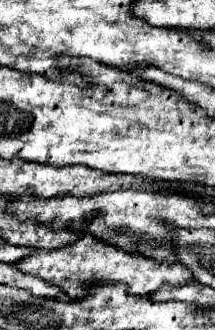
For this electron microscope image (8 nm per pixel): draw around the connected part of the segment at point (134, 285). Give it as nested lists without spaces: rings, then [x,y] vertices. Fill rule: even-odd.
[[[84,233],[84,237],[80,237],[74,245],[66,245],[66,247],[50,251],[50,253],[36,249],[36,253],[32,253],[24,261],[16,263],[16,267],[24,273],[36,275],[36,277],[60,287],[72,299],[86,297],[90,285],[100,283],[100,281],[126,283],[128,291],[132,291],[134,295],[150,295],[154,291],[158,291],[162,285],[182,287],[186,283],[196,281],[192,271],[188,271],[188,267],[178,261],[176,261],[176,265],[164,265],[164,263],[152,261],[150,257],[140,257],[140,255],[128,253],[124,249],[104,245],[104,241],[96,241],[96,237],[92,237],[90,233]]]

